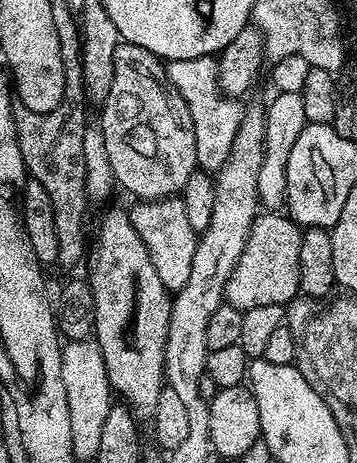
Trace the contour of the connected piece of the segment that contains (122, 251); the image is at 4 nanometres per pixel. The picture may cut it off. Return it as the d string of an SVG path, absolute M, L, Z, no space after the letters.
M108 206L103 216L99 219L99 228L93 231L93 246L89 251L89 259L91 255L91 276L89 282L91 292L93 293L93 305L95 306L95 329L93 338L101 349L101 357L105 357L105 369L109 373L109 381L111 382L112 392L116 396L119 395L124 404L131 408L131 414L139 421L151 421L157 409L157 401L163 389L165 388L165 341L169 337L169 321L171 320L171 300L172 296L165 289L165 285L161 285L161 277L157 277L157 269L153 269L153 261L149 257L149 253L145 249L145 245L141 241L141 237L137 233L137 229L133 225L130 214L126 210L122 211L119 207Z

